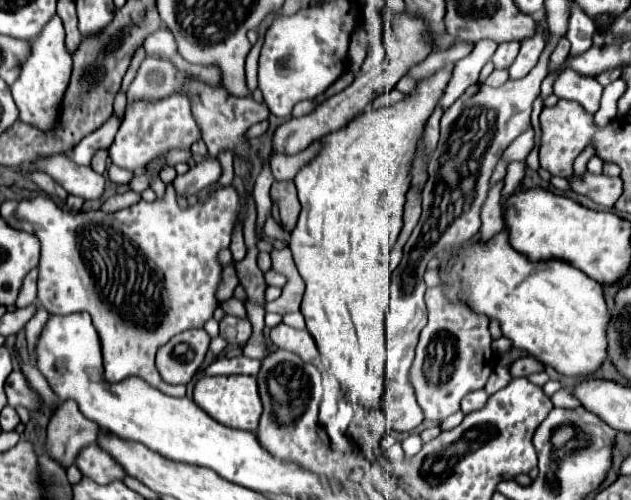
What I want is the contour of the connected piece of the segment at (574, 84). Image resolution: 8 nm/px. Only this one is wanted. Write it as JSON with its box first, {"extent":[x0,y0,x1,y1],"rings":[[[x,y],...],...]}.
{"extent":[554,69,602,113],"rings":[[[564,69],[554,81],[554,95],[560,99],[574,99],[588,113],[596,113],[600,109],[602,85],[594,77],[582,77],[572,69]]]}

